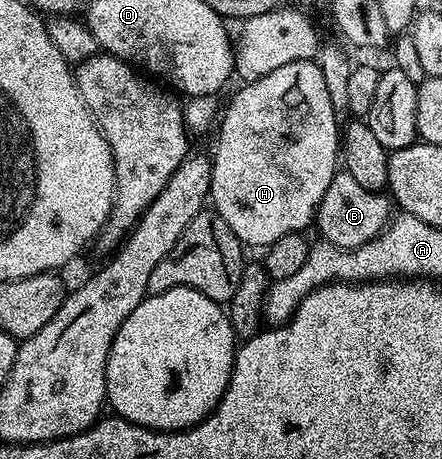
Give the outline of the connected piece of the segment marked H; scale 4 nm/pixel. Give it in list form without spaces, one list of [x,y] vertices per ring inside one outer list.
[[[316,59],[300,60],[299,62],[287,62],[287,66],[279,66],[279,70],[271,70],[271,74],[263,74],[263,78],[251,80],[240,85],[242,88],[233,96],[233,101],[229,105],[224,105],[223,115],[219,120],[219,129],[221,133],[217,136],[217,149],[211,152],[213,161],[213,177],[209,183],[209,194],[212,207],[231,226],[231,230],[242,245],[261,244],[268,246],[275,243],[283,234],[292,232],[304,233],[305,227],[314,223],[317,207],[327,194],[327,186],[331,186],[333,175],[339,170],[339,125],[335,120],[335,113],[332,110],[330,95],[327,92],[326,81],[323,79],[323,71],[317,64]]]

